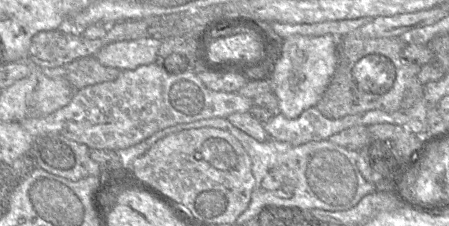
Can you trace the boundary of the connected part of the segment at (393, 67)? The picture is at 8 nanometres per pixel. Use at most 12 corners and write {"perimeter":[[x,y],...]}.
{"perimeter":[[346,34],[316,105],[332,119],[424,97],[400,37]]}

